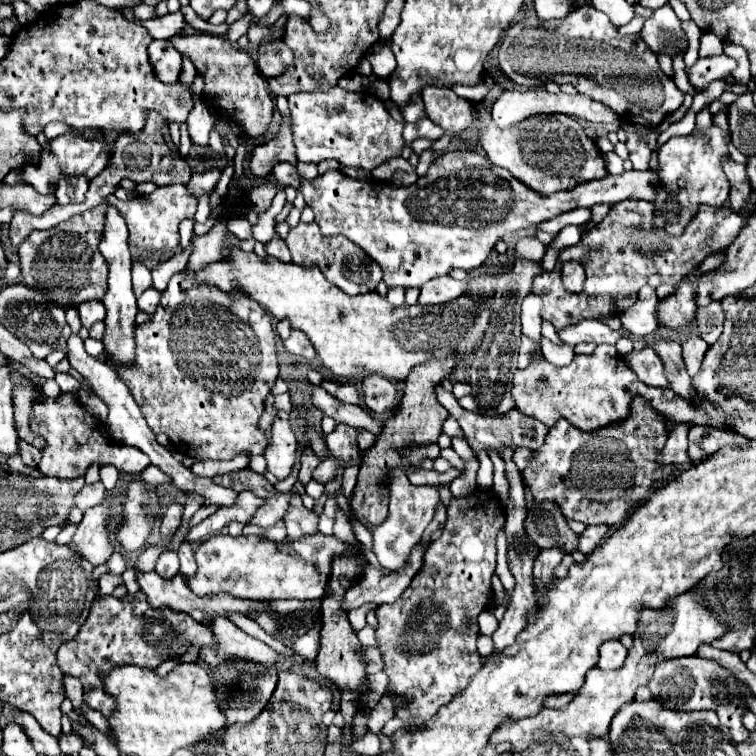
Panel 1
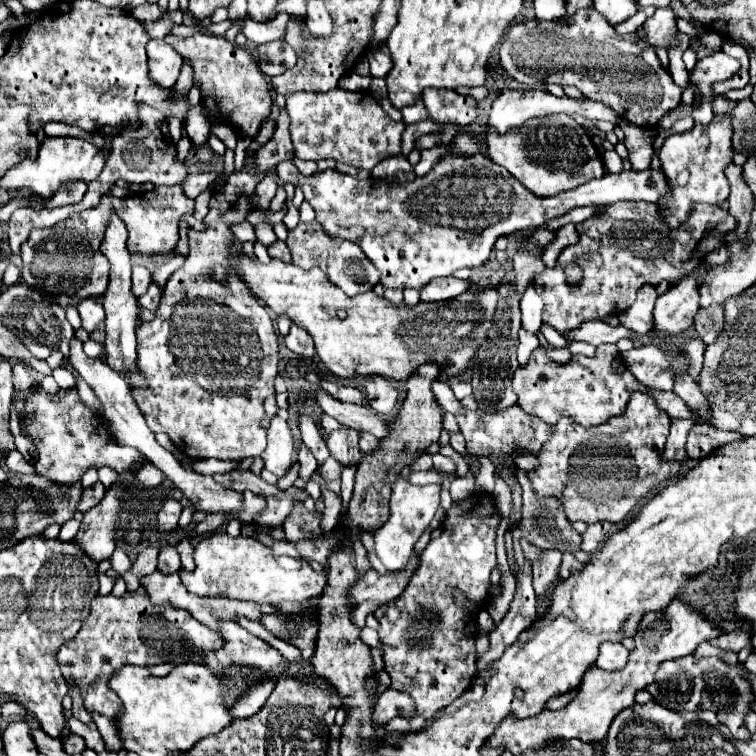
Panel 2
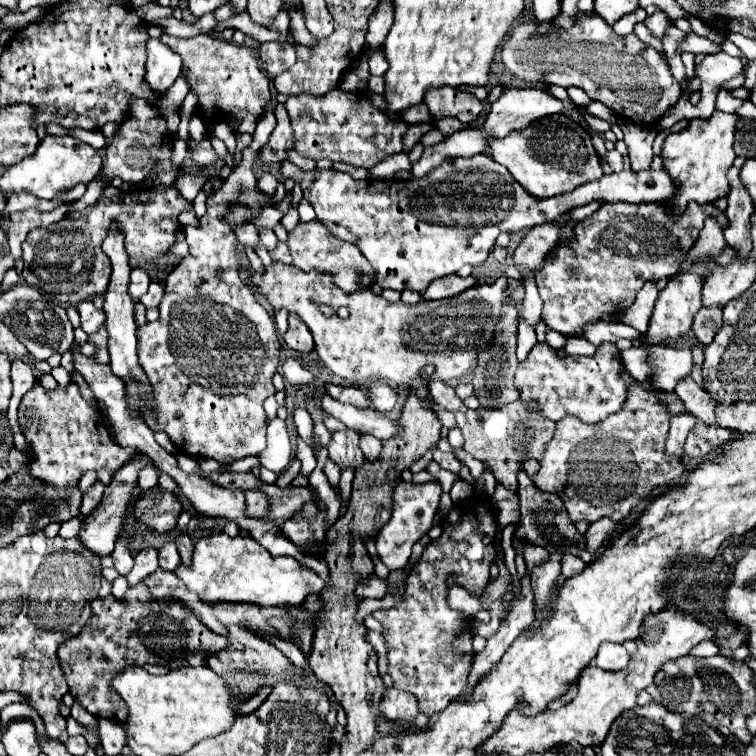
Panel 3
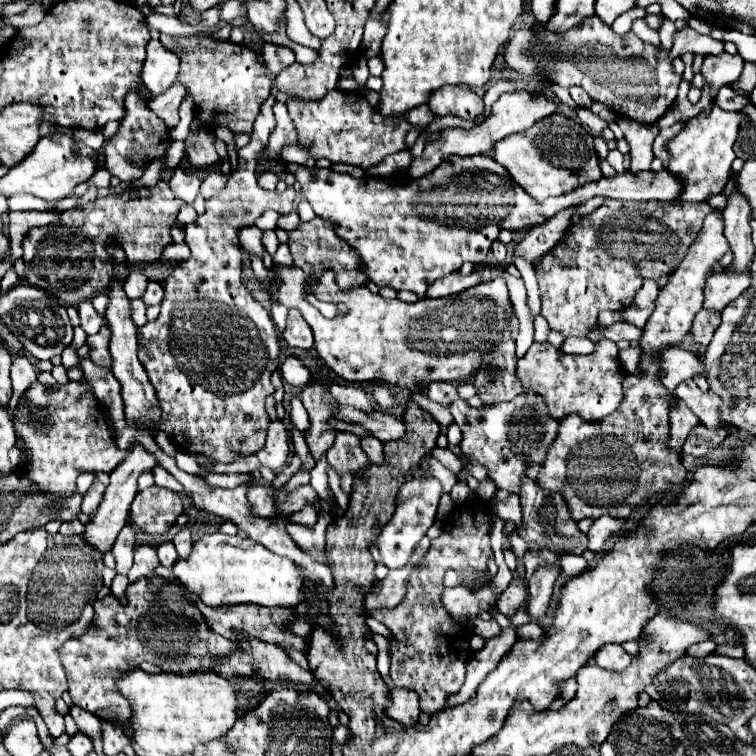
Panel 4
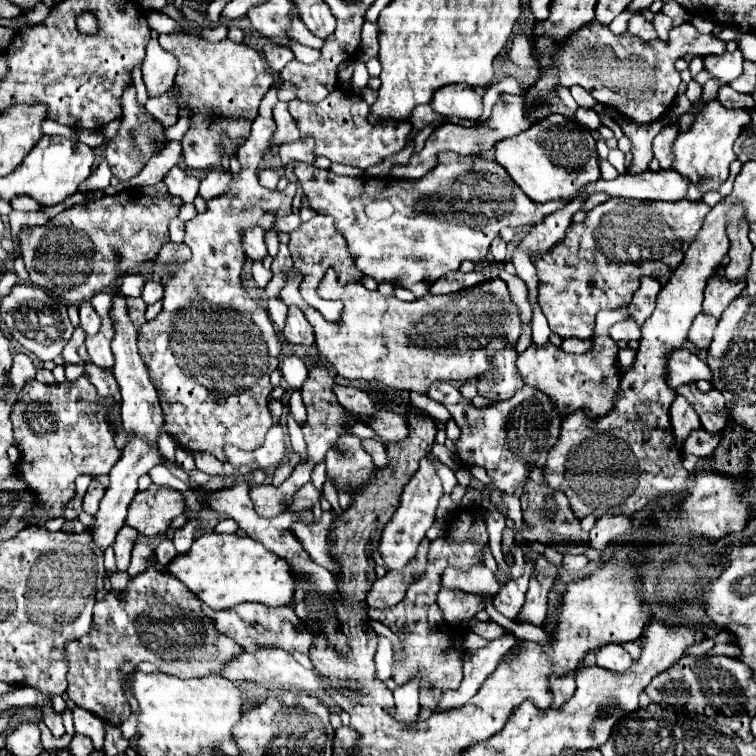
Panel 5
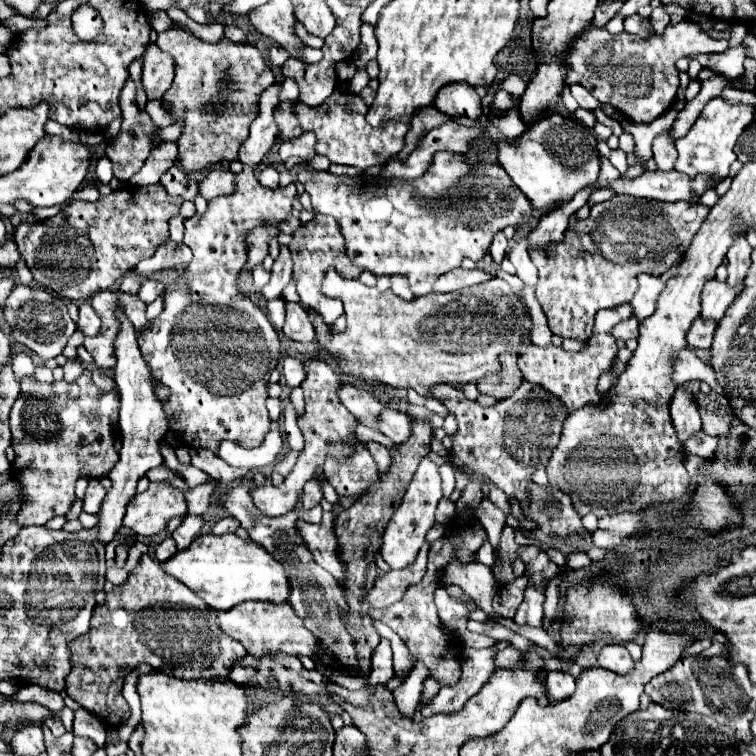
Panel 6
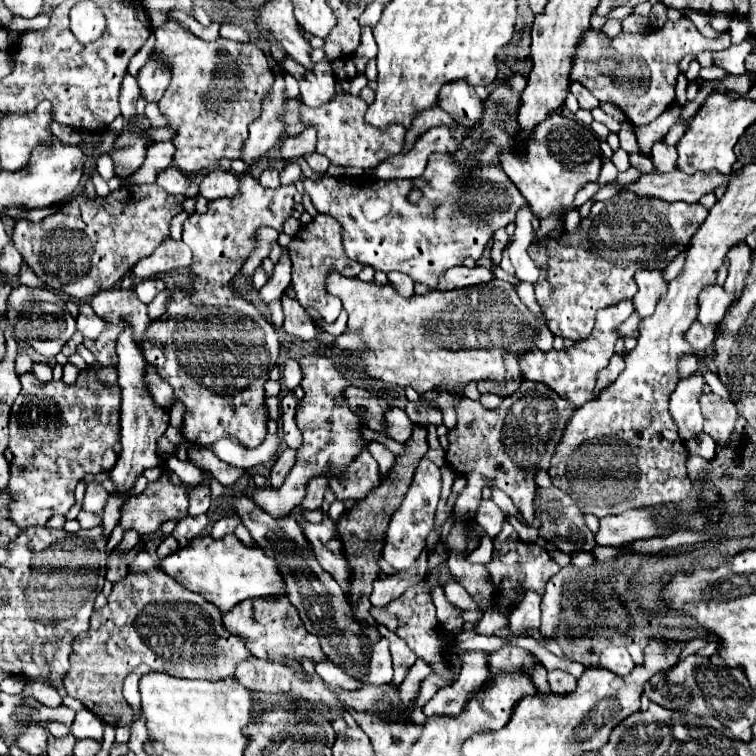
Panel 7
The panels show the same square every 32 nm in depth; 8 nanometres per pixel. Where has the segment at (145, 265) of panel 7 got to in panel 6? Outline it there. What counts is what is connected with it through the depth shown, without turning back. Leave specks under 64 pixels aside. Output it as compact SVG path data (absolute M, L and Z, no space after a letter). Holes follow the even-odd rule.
M168 240L156 248L152 258L140 260L138 266L134 268L134 272L140 276L152 276L154 272L162 272L162 270L184 268L190 260L192 260L192 252L184 242Z

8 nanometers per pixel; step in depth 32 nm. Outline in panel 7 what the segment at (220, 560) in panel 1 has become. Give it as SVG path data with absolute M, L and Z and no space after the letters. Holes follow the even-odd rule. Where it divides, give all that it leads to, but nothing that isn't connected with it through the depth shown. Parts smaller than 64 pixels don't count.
M228 534L222 540L198 536L188 546L164 556L160 560L160 570L176 582L180 582L184 588L202 594L222 612L230 612L238 602L246 598L278 596L286 592L284 580L280 576L280 566L274 560L270 560L262 552L262 548L244 546L234 534Z

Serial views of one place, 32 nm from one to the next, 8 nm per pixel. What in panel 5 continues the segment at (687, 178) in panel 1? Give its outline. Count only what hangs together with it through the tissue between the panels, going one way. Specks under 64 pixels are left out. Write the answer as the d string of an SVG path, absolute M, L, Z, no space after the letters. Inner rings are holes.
M712 100L696 116L690 130L676 138L676 142L674 142L676 160L674 160L672 168L692 180L692 188L688 190L688 200L700 200L708 190L718 190L718 186L728 178L728 168L736 160L732 146L734 146L736 138L740 136L744 124L748 124L750 120L752 118L750 118L748 108L726 108L720 100ZM698 178L704 178L700 190L696 186Z

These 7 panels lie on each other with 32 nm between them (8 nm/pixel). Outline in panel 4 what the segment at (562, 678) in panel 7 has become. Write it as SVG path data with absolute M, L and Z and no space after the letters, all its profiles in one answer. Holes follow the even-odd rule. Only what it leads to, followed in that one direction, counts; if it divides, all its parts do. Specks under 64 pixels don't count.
M571 678L560 682L559 687L561 689L561 693L559 694L558 698L552 702L549 709L558 710L564 706L564 704L566 704L570 698L573 698L576 694L577 683L575 678Z

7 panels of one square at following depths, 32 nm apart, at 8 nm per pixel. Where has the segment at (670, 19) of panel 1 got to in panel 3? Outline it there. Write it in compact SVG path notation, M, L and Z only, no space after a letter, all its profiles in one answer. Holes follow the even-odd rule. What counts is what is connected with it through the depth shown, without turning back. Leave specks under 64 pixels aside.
M662 10L656 12L656 14L652 14L652 16L648 16L648 18L644 20L644 24L648 26L648 30L650 30L652 34L656 34L656 36L662 36L662 34L664 34L668 22L670 22L670 20L668 20L668 16L666 16Z

